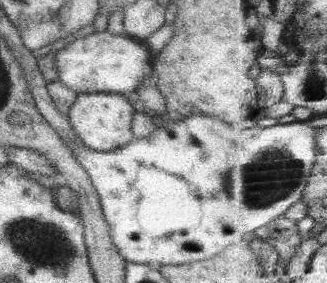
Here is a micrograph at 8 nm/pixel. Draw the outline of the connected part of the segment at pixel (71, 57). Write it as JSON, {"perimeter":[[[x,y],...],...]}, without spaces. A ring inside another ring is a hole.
{"perimeter":[[[106,29],[92,32],[67,43],[55,55],[56,81],[62,87],[78,94],[131,93],[140,85],[144,77],[144,67],[150,64],[153,54],[149,53],[145,40],[128,36],[126,33],[115,35]]]}

